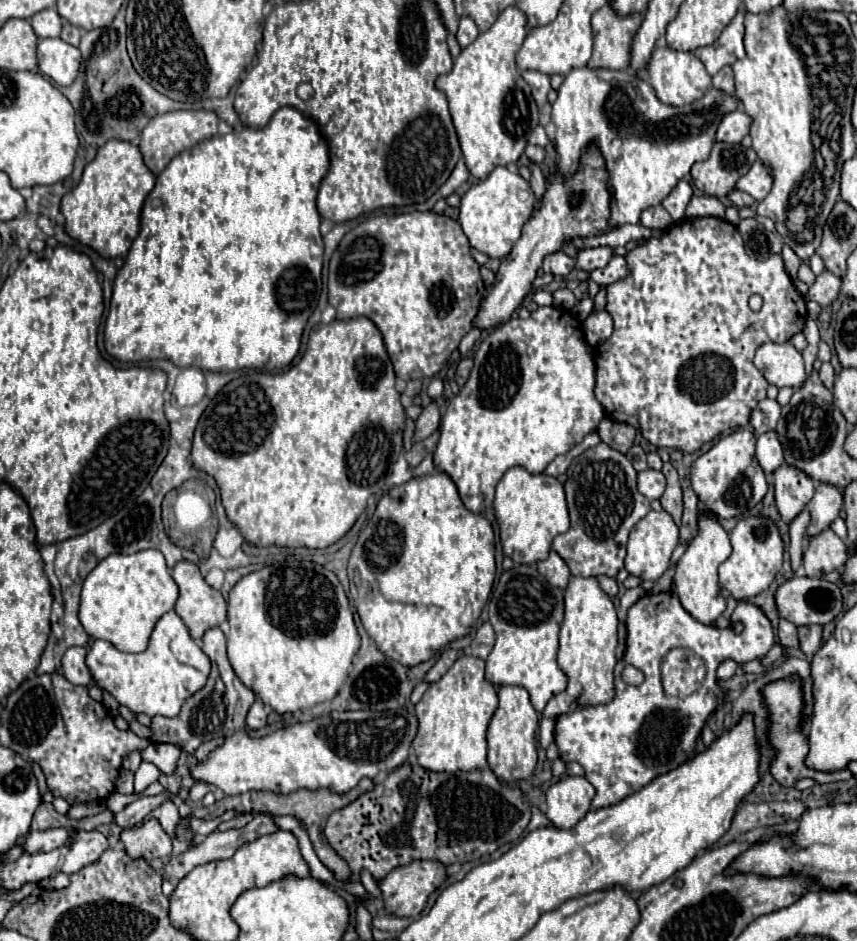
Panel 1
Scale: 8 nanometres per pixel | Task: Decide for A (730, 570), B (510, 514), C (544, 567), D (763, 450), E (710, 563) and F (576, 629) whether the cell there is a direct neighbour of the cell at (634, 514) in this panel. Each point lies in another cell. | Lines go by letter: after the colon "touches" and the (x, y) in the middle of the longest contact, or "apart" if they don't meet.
A: apart
B: touches (568, 515)
C: touches (563, 560)
D: apart
E: apart
F: touches (582, 576)

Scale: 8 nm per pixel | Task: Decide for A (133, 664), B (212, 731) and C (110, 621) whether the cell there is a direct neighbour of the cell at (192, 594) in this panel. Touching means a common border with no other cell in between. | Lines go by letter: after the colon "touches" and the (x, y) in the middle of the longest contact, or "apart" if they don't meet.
A: touches (186, 627)
B: touches (206, 631)
C: touches (178, 588)

